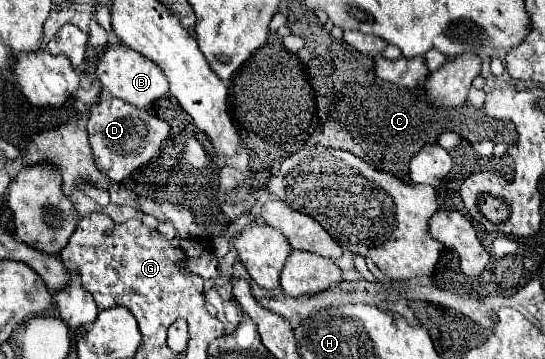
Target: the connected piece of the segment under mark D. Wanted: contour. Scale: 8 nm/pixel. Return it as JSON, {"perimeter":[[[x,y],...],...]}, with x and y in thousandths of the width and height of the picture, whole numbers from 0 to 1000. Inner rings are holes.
{"perimeter":[[[189,276],[185,287],[171,292],[163,309],[160,365],[163,365],[163,393],[171,409],[178,471],[207,504],[226,504],[248,471],[292,437],[299,398],[314,376],[314,359],[303,337],[277,320],[270,304],[251,304],[222,276]]]}

